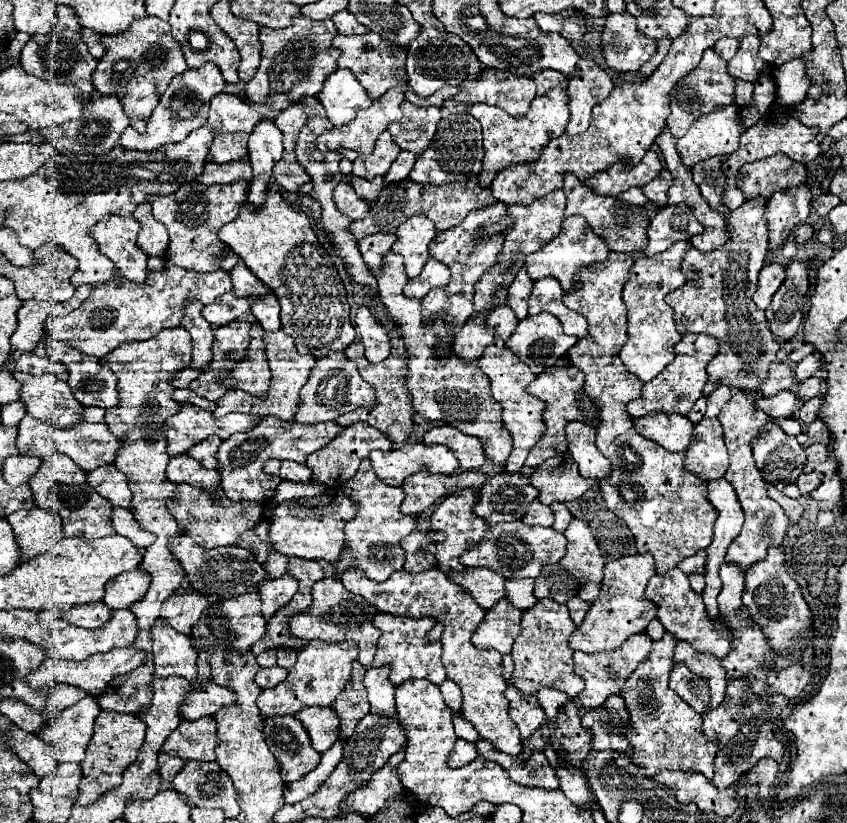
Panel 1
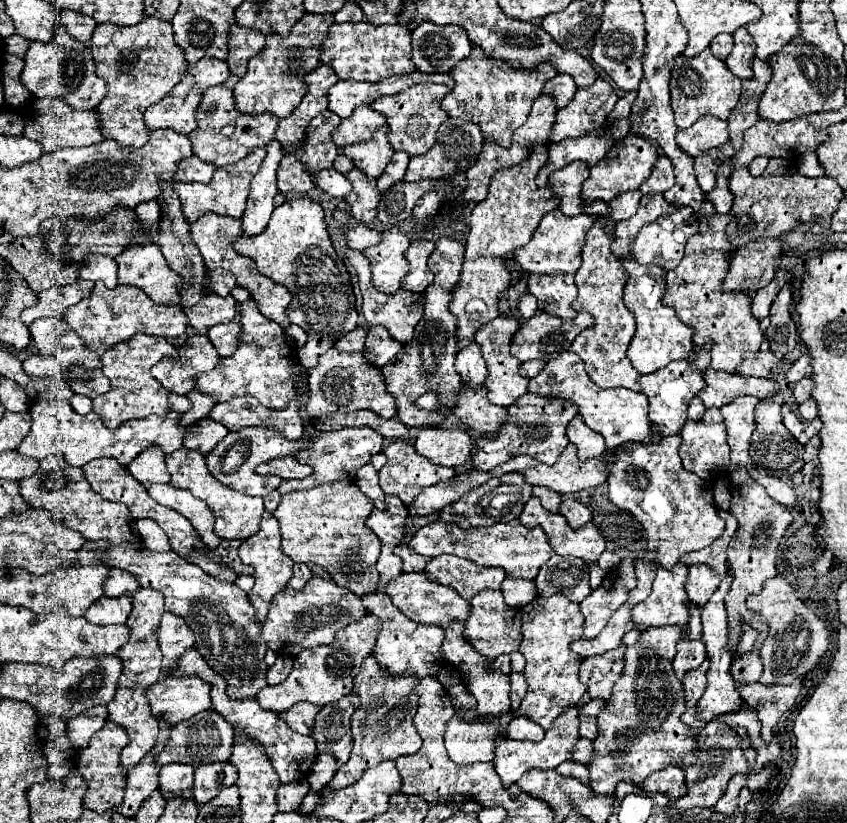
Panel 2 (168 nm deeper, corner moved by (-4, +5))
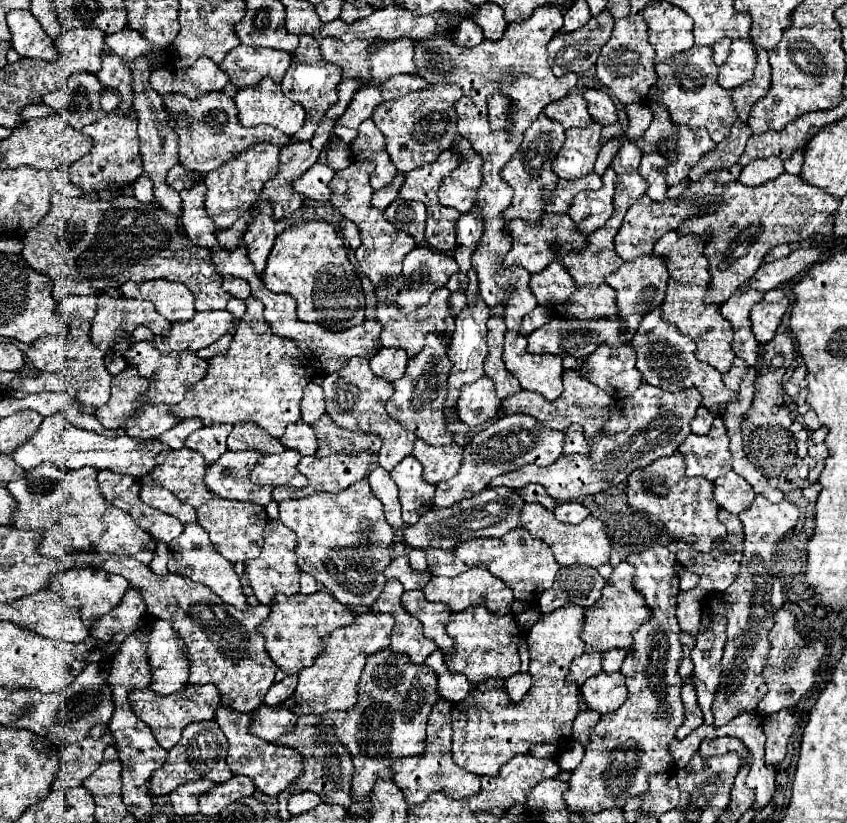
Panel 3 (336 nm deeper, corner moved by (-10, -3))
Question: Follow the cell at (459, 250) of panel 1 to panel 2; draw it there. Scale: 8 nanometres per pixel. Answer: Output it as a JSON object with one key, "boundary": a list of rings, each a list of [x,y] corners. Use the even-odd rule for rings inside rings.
{"boundary":[[[441,237],[435,245],[437,245],[435,253],[429,257],[429,269],[435,273],[435,281],[431,287],[427,287],[427,303],[425,303],[423,319],[415,327],[413,341],[407,343],[399,351],[399,355],[381,369],[385,377],[387,393],[395,399],[397,419],[401,419],[401,423],[407,427],[439,427],[445,421],[445,417],[451,415],[451,409],[457,407],[455,395],[461,389],[461,377],[453,367],[457,355],[457,341],[455,341],[457,317],[451,311],[447,311],[447,307],[461,273],[465,245],[455,241],[453,237]],[[431,391],[439,399],[437,413],[423,411],[415,405],[415,401],[423,393],[431,393]]]}

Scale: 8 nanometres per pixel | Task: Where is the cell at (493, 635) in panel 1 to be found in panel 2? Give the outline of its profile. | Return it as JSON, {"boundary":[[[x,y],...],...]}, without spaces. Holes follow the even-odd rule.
{"boundary":[[[485,589],[479,595],[475,595],[471,601],[471,613],[465,621],[465,639],[473,645],[475,651],[479,651],[485,659],[495,659],[503,653],[513,653],[519,649],[521,643],[521,613],[519,609],[513,609],[505,603],[501,591]]]}

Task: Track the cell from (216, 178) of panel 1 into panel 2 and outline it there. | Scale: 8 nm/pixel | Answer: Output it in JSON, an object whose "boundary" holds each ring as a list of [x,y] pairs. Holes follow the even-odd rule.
{"boundary":[[[195,155],[193,157],[187,157],[187,159],[181,159],[177,163],[177,171],[173,175],[175,181],[199,181],[199,183],[209,183],[209,179],[213,177],[213,171],[217,167],[213,167],[211,163],[205,163],[201,159],[197,159]]]}

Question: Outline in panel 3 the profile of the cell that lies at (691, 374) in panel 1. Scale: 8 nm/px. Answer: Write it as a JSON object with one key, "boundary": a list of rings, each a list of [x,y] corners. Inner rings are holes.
{"boundary":[[[641,383],[639,389],[627,395],[623,401],[617,401],[617,409],[611,413],[611,419],[605,427],[605,437],[589,439],[591,455],[577,453],[561,455],[553,465],[523,465],[519,471],[511,471],[495,477],[487,487],[511,487],[521,489],[527,483],[539,483],[547,493],[557,501],[573,501],[577,497],[593,495],[607,491],[609,487],[625,481],[635,469],[649,465],[659,457],[669,457],[677,451],[679,443],[691,433],[689,423],[695,417],[697,407],[701,405],[701,395],[697,389],[683,389],[679,393],[667,393],[649,383]]]}

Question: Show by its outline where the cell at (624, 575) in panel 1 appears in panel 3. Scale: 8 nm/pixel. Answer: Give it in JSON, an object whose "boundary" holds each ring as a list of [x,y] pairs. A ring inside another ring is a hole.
{"boundary":[[[585,653],[581,657],[575,657],[571,663],[571,671],[569,671],[569,681],[575,681],[579,685],[583,685],[583,681],[587,677],[593,677],[601,671],[603,667],[603,653],[595,655],[595,653]]]}

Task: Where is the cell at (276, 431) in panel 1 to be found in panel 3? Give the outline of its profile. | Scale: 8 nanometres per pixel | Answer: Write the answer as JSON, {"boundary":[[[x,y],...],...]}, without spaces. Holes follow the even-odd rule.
{"boundary":[[[227,451],[213,465],[207,467],[205,485],[223,499],[253,501],[265,507],[273,501],[273,491],[263,491],[263,487],[251,487],[249,481],[251,469],[261,457],[261,451]]]}

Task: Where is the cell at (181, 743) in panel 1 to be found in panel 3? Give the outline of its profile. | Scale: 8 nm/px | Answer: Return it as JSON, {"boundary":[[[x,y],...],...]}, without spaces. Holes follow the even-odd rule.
{"boundary":[[[211,719],[211,721],[203,721],[203,723],[191,723],[183,729],[183,737],[181,741],[169,751],[167,761],[163,763],[163,767],[159,767],[153,775],[151,775],[151,791],[155,795],[167,795],[171,793],[177,785],[193,781],[193,779],[209,779],[215,783],[223,783],[227,779],[231,779],[231,769],[227,767],[227,739],[221,731],[221,727]]]}

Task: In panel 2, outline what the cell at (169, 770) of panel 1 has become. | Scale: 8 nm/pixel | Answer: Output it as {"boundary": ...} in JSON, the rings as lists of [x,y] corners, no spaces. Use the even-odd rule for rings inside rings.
{"boundary":[[[173,763],[169,767],[161,767],[159,787],[163,793],[181,793],[193,789],[193,773],[195,769],[189,765]]]}

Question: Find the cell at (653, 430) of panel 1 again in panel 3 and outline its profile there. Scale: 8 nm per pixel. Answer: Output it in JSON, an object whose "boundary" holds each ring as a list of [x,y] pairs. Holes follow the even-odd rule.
{"boundary":[[[573,367],[563,371],[563,395],[559,399],[555,399],[555,403],[547,403],[547,399],[543,399],[541,395],[535,395],[531,391],[521,391],[517,395],[511,395],[503,403],[503,409],[507,411],[507,415],[527,413],[527,415],[533,415],[535,419],[539,419],[545,427],[551,427],[551,429],[557,429],[557,431],[563,431],[571,423],[579,423],[583,427],[583,433],[589,439],[603,437],[603,425],[607,423],[609,413],[615,407],[617,407],[617,403],[611,395],[607,395],[597,385],[593,385],[591,381],[581,377]]]}

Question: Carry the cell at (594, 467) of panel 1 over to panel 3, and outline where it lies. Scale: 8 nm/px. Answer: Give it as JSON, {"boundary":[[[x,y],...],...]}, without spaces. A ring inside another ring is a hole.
{"boundary":[[[571,425],[565,431],[563,455],[571,455],[571,453],[579,453],[579,455],[589,455],[591,453],[591,445],[589,445],[589,441],[583,435],[583,429],[579,425]]]}

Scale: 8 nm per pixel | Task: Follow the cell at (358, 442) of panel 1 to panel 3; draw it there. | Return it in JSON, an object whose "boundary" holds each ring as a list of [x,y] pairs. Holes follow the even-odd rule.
{"boundary":[[[359,451],[357,455],[347,455],[347,453],[335,453],[335,455],[327,455],[327,457],[317,457],[317,455],[309,455],[309,457],[301,457],[299,461],[299,471],[309,479],[309,485],[303,489],[295,489],[295,487],[275,487],[273,489],[273,501],[283,501],[283,499],[301,499],[319,491],[327,491],[327,493],[339,493],[343,489],[347,489],[351,483],[357,483],[359,479],[367,477],[367,473],[375,467],[375,457],[371,451]]]}

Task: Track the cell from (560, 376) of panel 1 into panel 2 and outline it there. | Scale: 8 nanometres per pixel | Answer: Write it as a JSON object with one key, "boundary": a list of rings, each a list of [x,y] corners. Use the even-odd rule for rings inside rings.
{"boundary":[[[523,395],[517,399],[515,405],[507,407],[507,419],[501,423],[499,431],[489,433],[487,439],[477,437],[475,447],[471,453],[469,469],[479,469],[479,471],[491,471],[493,467],[513,459],[513,455],[531,455],[537,461],[551,465],[555,459],[561,455],[561,451],[567,447],[567,435],[565,427],[567,421],[571,421],[577,415],[577,407],[571,403],[561,403],[561,399],[541,399],[539,395]]]}

